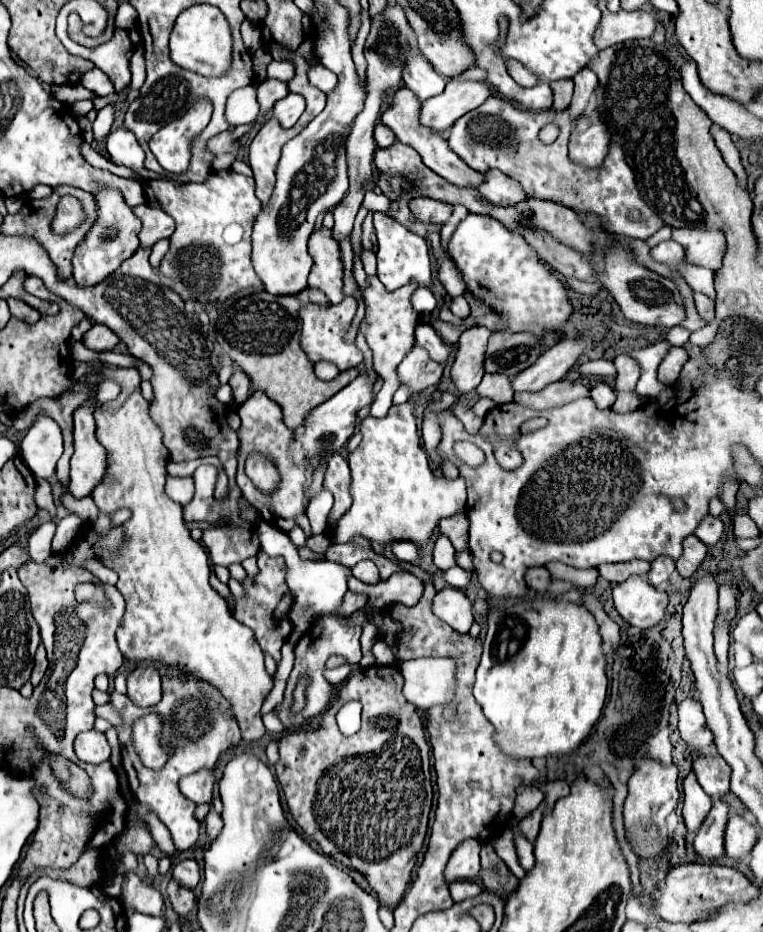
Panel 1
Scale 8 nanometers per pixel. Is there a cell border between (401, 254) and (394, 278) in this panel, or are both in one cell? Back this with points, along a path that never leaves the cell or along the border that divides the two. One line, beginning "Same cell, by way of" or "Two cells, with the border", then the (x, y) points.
Same cell, by way of (406, 271)

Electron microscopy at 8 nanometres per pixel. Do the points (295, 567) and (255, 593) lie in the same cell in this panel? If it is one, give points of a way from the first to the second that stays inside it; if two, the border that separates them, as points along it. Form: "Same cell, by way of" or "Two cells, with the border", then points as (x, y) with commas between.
Two cells, with the border (261, 548), (264, 551), (268, 551), (269, 556), (282, 556), (285, 561), (286, 583), (290, 588), (292, 598), (289, 619)

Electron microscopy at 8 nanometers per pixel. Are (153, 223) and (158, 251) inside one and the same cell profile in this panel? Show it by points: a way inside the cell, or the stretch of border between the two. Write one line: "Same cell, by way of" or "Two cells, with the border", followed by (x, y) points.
Two cells, with the border (151, 248), (152, 245), (155, 245), (158, 241), (169, 239)

